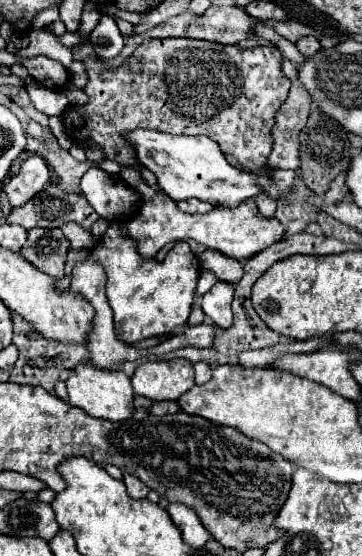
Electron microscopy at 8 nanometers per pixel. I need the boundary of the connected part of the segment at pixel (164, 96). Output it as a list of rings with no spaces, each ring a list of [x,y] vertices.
[[[189,38],[147,40],[117,70],[105,70],[101,60],[85,58],[83,62],[89,72],[85,92],[89,102],[81,108],[71,106],[63,114],[65,128],[75,144],[83,144],[85,140],[95,142],[103,148],[109,160],[121,166],[131,166],[131,162],[137,162],[133,146],[121,136],[121,132],[149,128],[169,134],[205,134],[215,140],[225,154],[233,154],[247,170],[263,168],[273,144],[271,130],[275,126],[275,114],[283,106],[291,86],[289,78],[285,78],[281,70],[281,60],[283,56],[277,46],[241,48]]]

